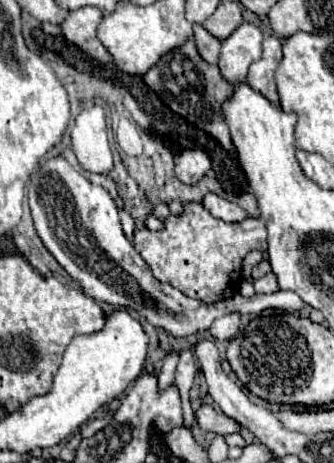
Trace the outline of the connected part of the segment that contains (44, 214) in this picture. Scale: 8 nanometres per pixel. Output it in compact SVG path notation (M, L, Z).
M65 158L47 160L29 184L29 206L35 220L37 234L41 236L47 250L55 260L77 280L83 292L99 302L121 306L139 312L147 322L163 328L171 336L193 336L205 332L211 322L229 312L259 314L265 308L281 308L285 312L297 312L303 308L303 300L291 290L277 290L273 294L255 294L243 298L235 294L231 298L219 300L215 304L205 304L201 300L189 298L177 288L155 280L145 260L123 236L119 212L101 186L91 184L83 178Z

